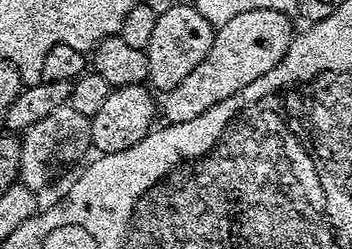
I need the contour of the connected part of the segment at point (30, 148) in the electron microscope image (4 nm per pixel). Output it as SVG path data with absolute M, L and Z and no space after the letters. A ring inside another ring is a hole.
M68 103L58 106L47 118L34 122L20 136L19 183L40 194L55 176L60 176L71 164L76 164L92 148L92 121L86 114L78 114Z

